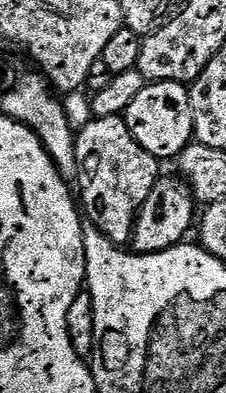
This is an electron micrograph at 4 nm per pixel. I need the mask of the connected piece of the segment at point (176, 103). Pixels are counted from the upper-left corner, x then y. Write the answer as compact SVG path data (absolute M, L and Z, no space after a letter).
M151 82L131 100L123 115L131 136L158 160L176 159L194 141L189 86L183 82Z

